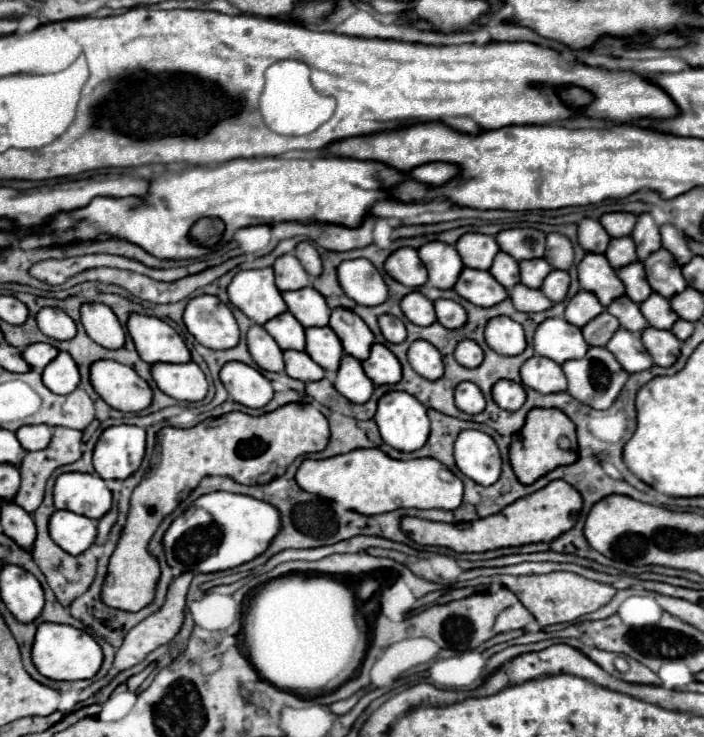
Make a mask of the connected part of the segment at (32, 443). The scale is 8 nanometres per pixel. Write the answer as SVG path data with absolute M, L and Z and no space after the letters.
M25 425L17 431L17 439L25 451L41 451L51 443L51 433L49 425Z

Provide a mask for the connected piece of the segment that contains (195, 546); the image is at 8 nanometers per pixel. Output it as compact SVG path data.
M215 491L193 501L189 509L179 515L167 529L163 543L167 563L173 567L175 575L185 571L213 573L253 561L267 551L275 533L279 533L279 511L271 503L249 495Z

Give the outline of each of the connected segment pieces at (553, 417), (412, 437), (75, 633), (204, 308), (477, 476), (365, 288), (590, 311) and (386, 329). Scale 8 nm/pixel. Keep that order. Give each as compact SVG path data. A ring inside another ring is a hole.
M531 409L525 421L525 427L517 435L513 435L509 461L517 479L523 485L535 483L539 477L553 471L555 467L575 463L577 461L575 423L559 409Z
M389 391L379 399L375 423L383 441L397 451L417 451L429 437L427 407L403 391Z
M41 623L35 635L33 663L41 675L55 679L55 681L75 681L75 679L91 679L101 669L103 651L99 643L85 631L75 629L71 625L57 625L57 623Z
M215 295L193 297L183 313L189 333L209 349L231 349L239 343L239 327L231 309Z
M463 431L455 441L455 463L479 485L493 485L501 475L497 443L483 431Z
M367 259L343 261L337 269L343 291L359 305L381 305L387 299L387 285L375 265Z
M581 291L573 299L569 299L565 309L565 319L575 327L583 327L603 311L605 307L599 303L599 299L593 293Z
M381 315L379 317L379 327L385 335L385 339L389 343L403 343L405 337L407 337L407 331L405 331L405 325L399 317L393 317L393 315Z

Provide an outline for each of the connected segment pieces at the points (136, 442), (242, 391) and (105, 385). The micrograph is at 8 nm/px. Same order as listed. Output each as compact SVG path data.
M117 425L101 433L93 465L103 479L127 479L145 457L145 429L137 425Z
M231 361L231 365L225 365L219 377L225 389L229 391L231 399L235 399L245 407L253 407L253 409L265 407L275 395L271 381L263 373L239 361Z
M97 361L91 367L91 383L101 399L117 411L135 413L151 405L153 393L131 367L117 361Z

